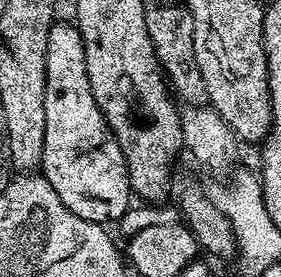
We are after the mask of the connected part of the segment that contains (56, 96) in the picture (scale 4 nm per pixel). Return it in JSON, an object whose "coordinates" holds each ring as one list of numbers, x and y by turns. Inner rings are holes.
{"coordinates":[[58,20,47,35,47,131,40,172,55,187,55,195,79,219,110,223,129,209,129,172,119,143,91,95,83,55,83,39,76,24]]}

